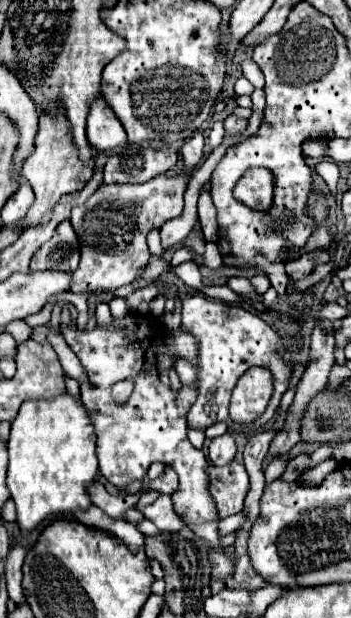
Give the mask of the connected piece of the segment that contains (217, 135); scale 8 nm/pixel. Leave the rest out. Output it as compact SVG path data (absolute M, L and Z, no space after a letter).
M216 122L209 134L209 143L214 149L217 145L221 144L225 134L223 122Z

